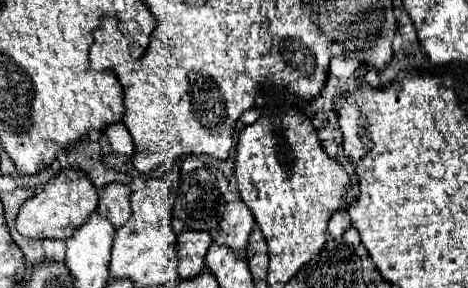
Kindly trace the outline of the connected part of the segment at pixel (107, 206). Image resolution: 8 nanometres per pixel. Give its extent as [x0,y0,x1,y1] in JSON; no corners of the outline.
[98,183,132,227]

